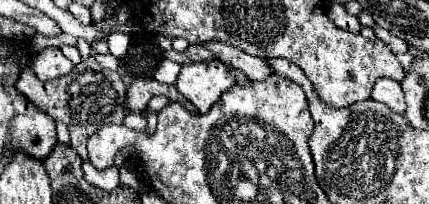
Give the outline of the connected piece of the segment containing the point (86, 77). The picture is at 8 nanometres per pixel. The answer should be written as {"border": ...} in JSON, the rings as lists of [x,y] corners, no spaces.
{"border":[[[94,56],[88,60],[80,62],[78,66],[72,68],[70,74],[58,78],[58,80],[48,80],[42,82],[32,70],[22,70],[16,80],[16,90],[26,96],[36,108],[46,112],[50,118],[56,122],[64,122],[70,130],[70,144],[72,148],[80,154],[82,160],[88,160],[86,154],[86,138],[92,136],[102,124],[122,124],[124,112],[124,84],[118,72],[110,72],[102,68]]]}

